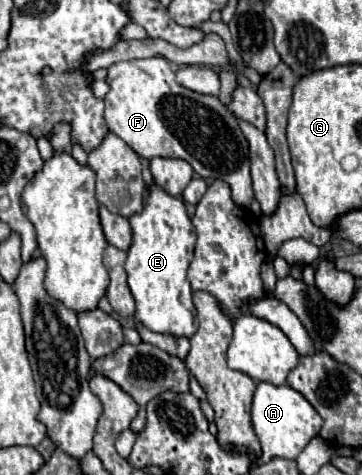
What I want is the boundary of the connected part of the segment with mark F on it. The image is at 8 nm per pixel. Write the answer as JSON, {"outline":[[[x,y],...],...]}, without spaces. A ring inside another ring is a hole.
{"outline":[[[144,58],[136,62],[116,62],[108,68],[110,92],[106,94],[106,124],[140,158],[180,158],[186,160],[204,180],[222,180],[230,186],[232,200],[240,208],[250,208],[254,200],[250,180],[248,142],[232,112],[218,96],[198,94],[174,80],[174,70],[166,58]]]}

